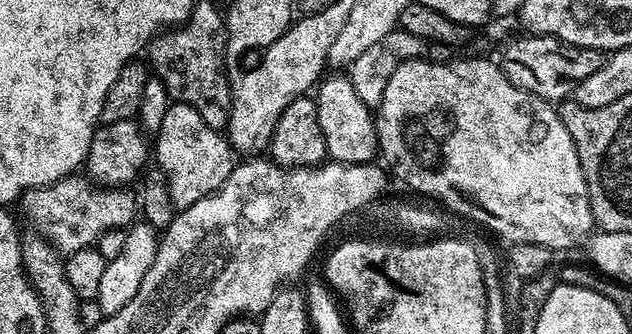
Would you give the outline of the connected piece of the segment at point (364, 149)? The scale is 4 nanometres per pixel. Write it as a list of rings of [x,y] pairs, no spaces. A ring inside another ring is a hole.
[[[325,75],[315,89],[314,99],[318,120],[326,138],[328,156],[337,164],[373,163],[380,152],[380,142],[376,139],[374,112],[366,106],[366,102],[362,102],[362,98],[358,98],[358,93],[347,75]]]

